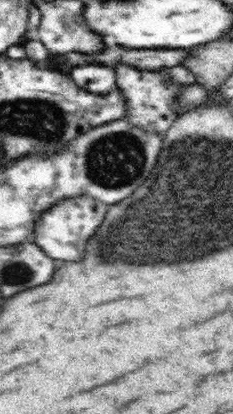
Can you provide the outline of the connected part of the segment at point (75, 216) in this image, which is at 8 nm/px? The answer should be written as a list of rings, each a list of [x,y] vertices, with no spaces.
[[[88,195],[56,200],[54,204],[50,204],[48,210],[44,209],[45,211],[40,213],[40,218],[36,216],[38,222],[33,226],[34,232],[30,240],[50,258],[61,261],[76,260],[76,256],[80,256],[80,250],[84,250],[84,242],[88,240],[88,236],[92,236],[92,228],[100,226],[100,218],[104,218],[108,207],[106,203]]]

